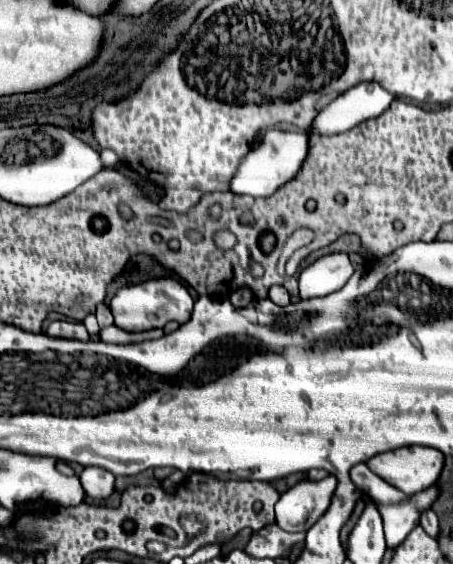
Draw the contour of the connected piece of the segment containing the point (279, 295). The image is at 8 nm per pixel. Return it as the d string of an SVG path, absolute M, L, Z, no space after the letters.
M272 286L270 292L268 292L268 298L280 306L286 306L290 302L290 294L284 286Z

